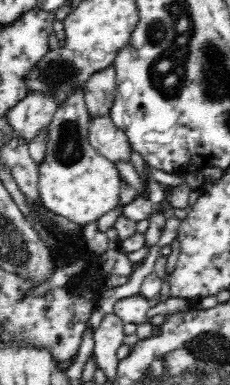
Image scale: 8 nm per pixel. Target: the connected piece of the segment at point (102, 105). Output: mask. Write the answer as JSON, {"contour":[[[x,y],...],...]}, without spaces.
{"contour":[[[113,64],[89,76],[82,90],[91,116],[109,114],[117,86],[116,71]]]}

